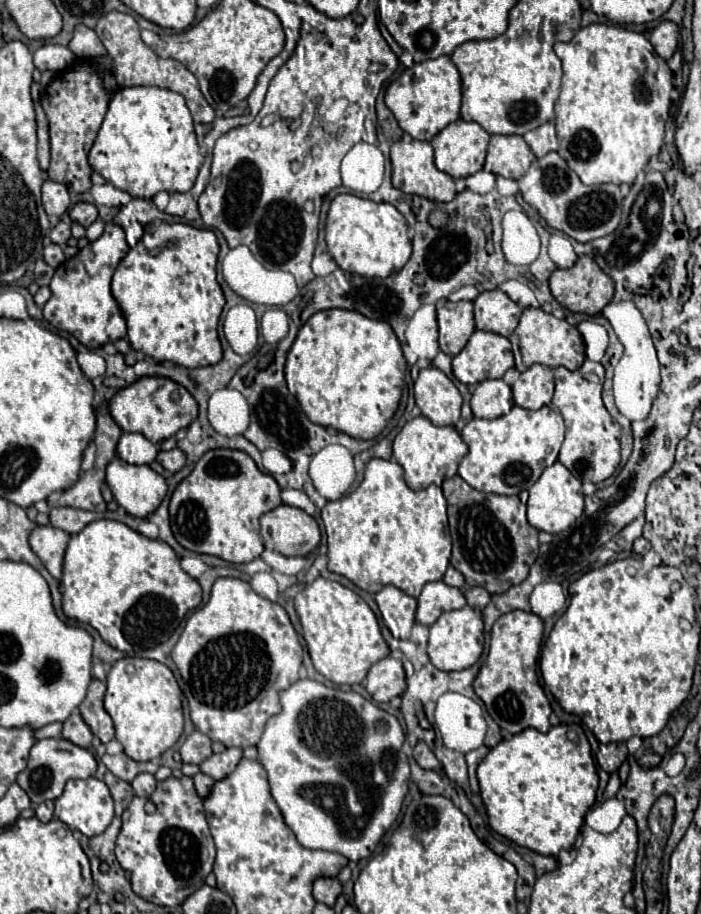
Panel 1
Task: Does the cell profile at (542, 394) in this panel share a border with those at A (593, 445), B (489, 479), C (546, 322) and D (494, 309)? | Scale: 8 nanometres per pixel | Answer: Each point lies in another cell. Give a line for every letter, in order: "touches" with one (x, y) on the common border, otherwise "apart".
A: touches (553, 387)
B: touches (531, 409)
C: touches (537, 363)
D: apart

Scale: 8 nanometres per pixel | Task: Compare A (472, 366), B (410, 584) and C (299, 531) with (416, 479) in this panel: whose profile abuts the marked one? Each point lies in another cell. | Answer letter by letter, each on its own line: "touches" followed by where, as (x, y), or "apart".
A: apart
B: touches (406, 482)
C: apart

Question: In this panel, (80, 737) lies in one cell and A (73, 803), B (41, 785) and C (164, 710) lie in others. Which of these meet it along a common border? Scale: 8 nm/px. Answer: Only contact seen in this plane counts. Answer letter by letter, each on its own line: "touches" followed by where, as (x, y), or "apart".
A: apart
B: touches (75, 743)
C: apart

